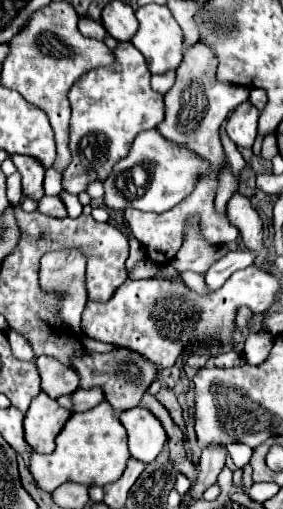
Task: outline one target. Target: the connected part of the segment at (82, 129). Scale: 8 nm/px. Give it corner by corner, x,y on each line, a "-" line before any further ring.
119,42
113,54
115,54
115,64
111,64
111,68
97,68
95,72
89,72
69,92
69,102
73,110
69,126
71,164
63,172
63,188
71,194
85,192
91,182
105,182
113,166
129,154
133,138
143,130
155,128
163,120
163,96
153,92
149,86
151,72
147,68
143,54
131,42

